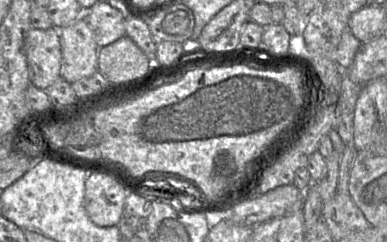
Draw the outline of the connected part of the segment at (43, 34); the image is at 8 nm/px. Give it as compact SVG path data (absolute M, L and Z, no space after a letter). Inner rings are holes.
M29 30L26 39L26 56L30 69L31 84L46 90L58 78L61 69L61 44L59 30Z

